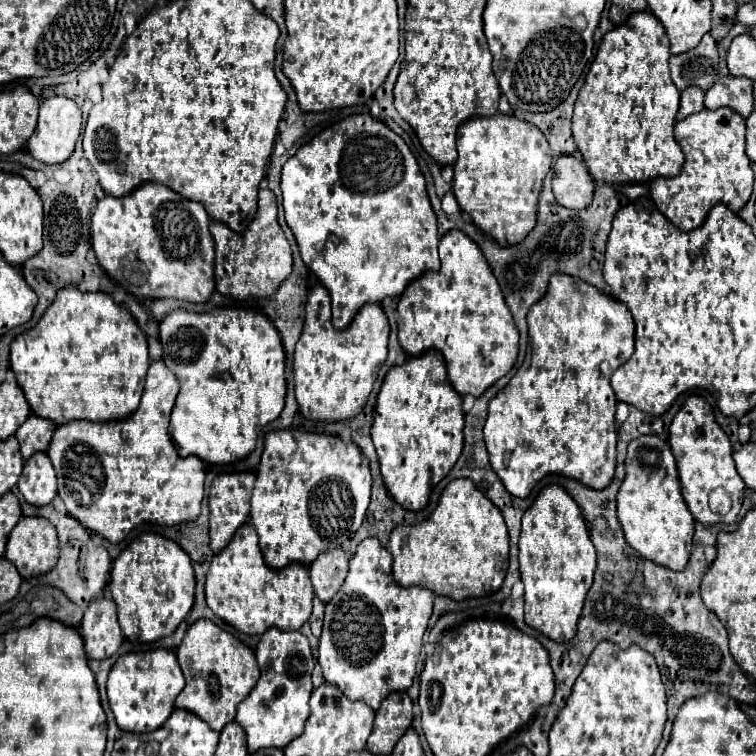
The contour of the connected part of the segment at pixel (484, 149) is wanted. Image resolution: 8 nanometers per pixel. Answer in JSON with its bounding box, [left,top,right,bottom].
[452,115,550,245]

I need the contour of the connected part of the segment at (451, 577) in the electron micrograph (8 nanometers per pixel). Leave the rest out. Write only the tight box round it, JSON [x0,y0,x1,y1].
[388,479,508,601]

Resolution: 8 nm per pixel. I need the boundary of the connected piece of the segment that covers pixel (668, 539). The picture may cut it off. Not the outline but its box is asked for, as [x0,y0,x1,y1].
[618,435,694,571]

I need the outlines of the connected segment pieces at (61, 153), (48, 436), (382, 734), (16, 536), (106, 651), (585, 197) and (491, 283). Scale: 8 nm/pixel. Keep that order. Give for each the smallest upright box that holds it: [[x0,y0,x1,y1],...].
[[28,97,82,165],[16,415,56,459],[368,693,412,755],[4,517,58,579],[80,597,124,659],[552,155,594,209],[398,231,518,397]]

